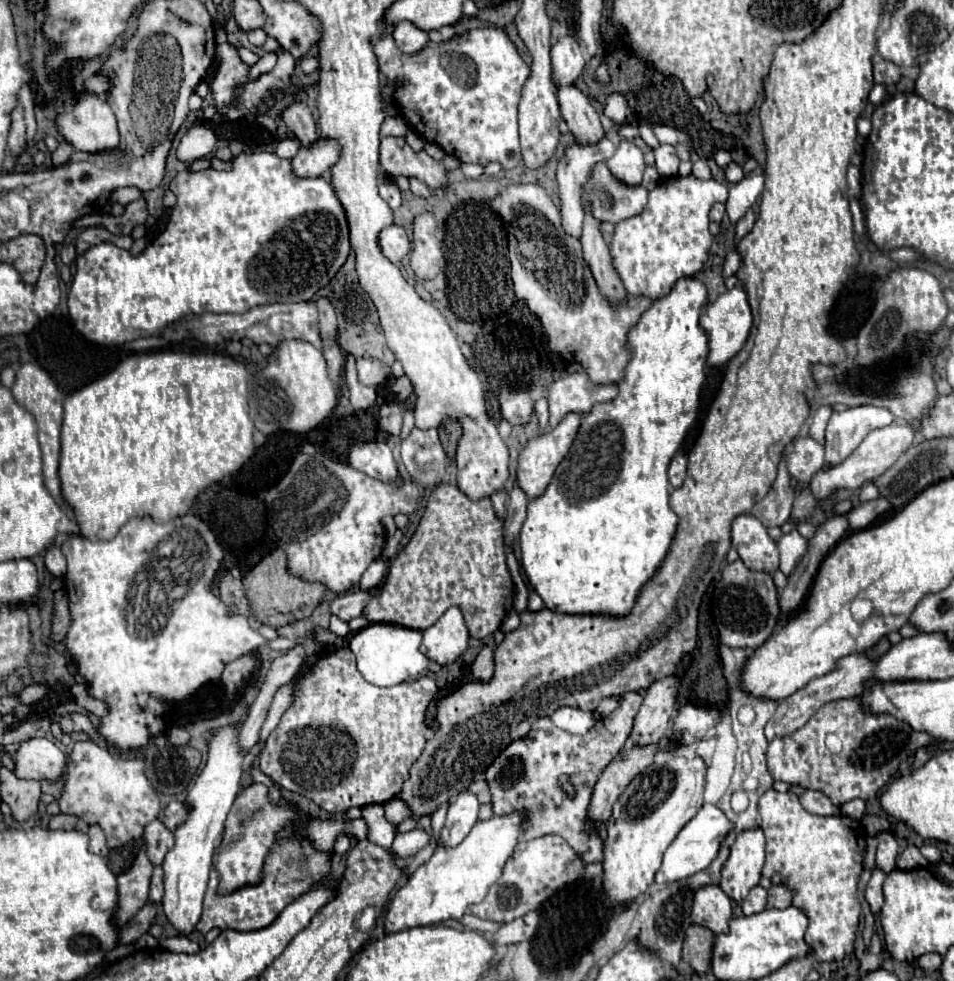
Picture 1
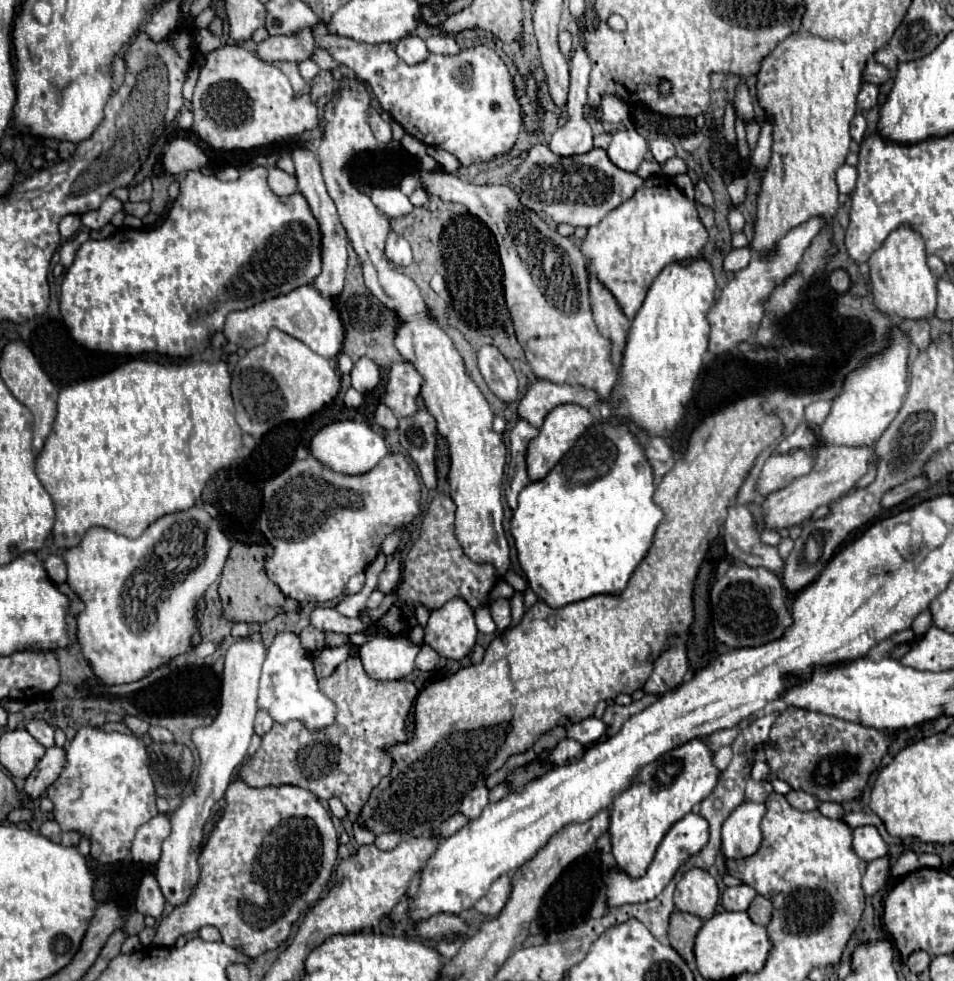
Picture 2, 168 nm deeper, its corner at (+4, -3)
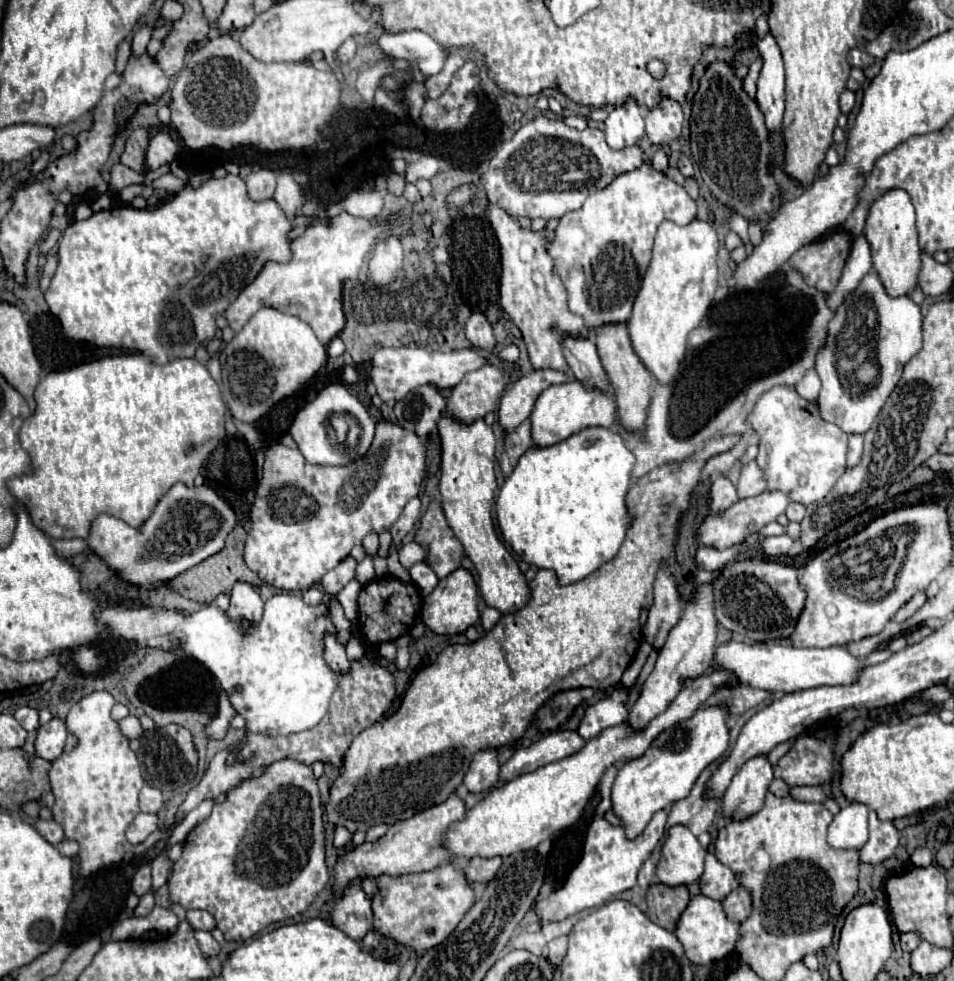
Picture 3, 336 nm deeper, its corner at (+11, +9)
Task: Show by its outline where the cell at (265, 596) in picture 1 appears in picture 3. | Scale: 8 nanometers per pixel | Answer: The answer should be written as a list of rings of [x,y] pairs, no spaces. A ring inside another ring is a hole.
[[[236,526],[236,528],[230,532],[224,550],[220,550],[218,554],[206,558],[204,562],[196,564],[194,568],[190,568],[190,570],[178,574],[178,576],[172,578],[170,582],[166,582],[166,586],[168,586],[170,590],[176,590],[178,594],[182,594],[184,598],[190,598],[190,600],[200,602],[200,604],[208,604],[208,602],[212,602],[218,594],[222,594],[222,592],[228,594],[228,592],[232,590],[232,584],[234,584],[236,580],[244,580],[244,582],[250,582],[250,584],[254,584],[254,586],[256,586],[256,584],[262,584],[260,578],[244,564],[244,558],[242,558],[244,542],[246,542],[246,530],[244,530],[242,526]]]

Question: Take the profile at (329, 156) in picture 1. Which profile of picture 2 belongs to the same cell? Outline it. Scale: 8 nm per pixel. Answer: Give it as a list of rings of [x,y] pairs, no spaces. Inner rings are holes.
[[[271,168],[269,170],[269,186],[277,196],[289,196],[297,192],[297,176],[287,174],[281,168]]]

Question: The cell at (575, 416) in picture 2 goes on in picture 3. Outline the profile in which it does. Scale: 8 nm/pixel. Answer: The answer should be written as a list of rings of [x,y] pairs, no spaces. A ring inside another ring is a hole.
[[[570,380],[562,384],[554,384],[546,388],[530,414],[532,420],[532,438],[534,446],[552,446],[562,440],[566,440],[570,434],[576,434],[578,430],[584,430],[586,426],[606,426],[610,428],[618,418],[618,406],[612,390],[598,390],[588,388],[584,382]]]

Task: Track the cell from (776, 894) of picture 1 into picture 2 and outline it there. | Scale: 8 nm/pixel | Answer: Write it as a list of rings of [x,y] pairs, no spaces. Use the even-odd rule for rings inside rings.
[[[757,896],[757,898],[751,902],[749,910],[747,910],[747,914],[751,916],[751,920],[757,922],[757,924],[763,924],[763,926],[769,924],[771,912],[773,912],[773,902],[771,902],[769,898],[765,898],[765,896]]]

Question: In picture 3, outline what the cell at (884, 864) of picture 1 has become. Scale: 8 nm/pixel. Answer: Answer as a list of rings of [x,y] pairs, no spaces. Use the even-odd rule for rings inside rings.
[[[848,804],[834,814],[826,840],[832,848],[860,850],[868,838],[868,808],[864,804]]]

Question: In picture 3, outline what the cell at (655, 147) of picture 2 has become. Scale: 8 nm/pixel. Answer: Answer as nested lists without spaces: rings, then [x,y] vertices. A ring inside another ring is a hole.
[[[662,98],[654,108],[646,110],[646,134],[654,144],[668,144],[680,136],[684,114],[672,98]]]

